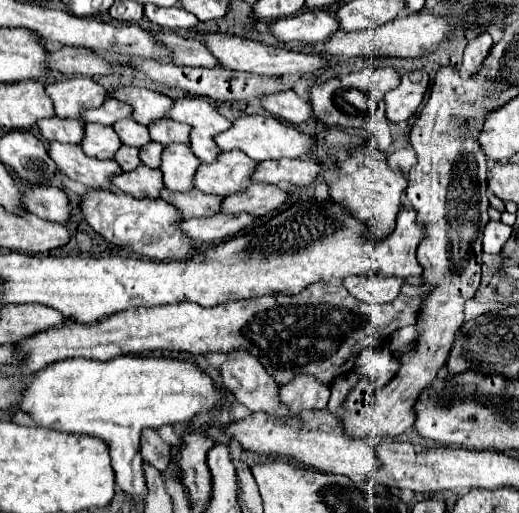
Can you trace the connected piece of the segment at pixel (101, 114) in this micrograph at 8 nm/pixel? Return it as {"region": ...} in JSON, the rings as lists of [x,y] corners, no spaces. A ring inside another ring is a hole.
{"region":[[[108,98],[100,108],[86,110],[82,116],[84,116],[84,122],[96,122],[96,124],[102,124],[102,126],[114,126],[114,122],[130,118],[132,108],[126,102],[120,102],[116,98]]]}

